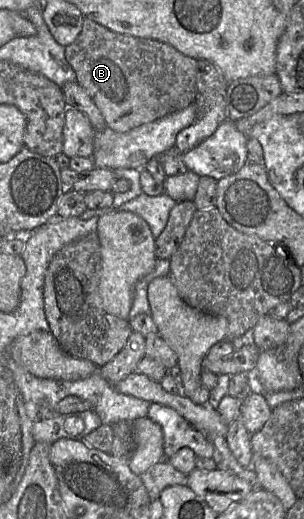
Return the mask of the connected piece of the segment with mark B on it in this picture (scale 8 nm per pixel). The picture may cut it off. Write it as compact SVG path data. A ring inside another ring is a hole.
M88 17L84 18L82 30L78 35L78 37L75 39L75 41L65 46L65 58L76 74L76 80L77 80L76 82L78 82L78 84L80 84L87 91L88 95L94 101L96 106L99 108L100 112L102 113L105 119L106 125L110 129L119 133L129 132L132 129L142 124L155 121L170 113L181 110L189 106L190 104L192 104L197 95L197 88L196 88L197 60L196 59L188 57L180 53L171 45L160 42L158 40L134 37L134 36L120 34L111 31L108 28L98 24L97 22L91 20Z

